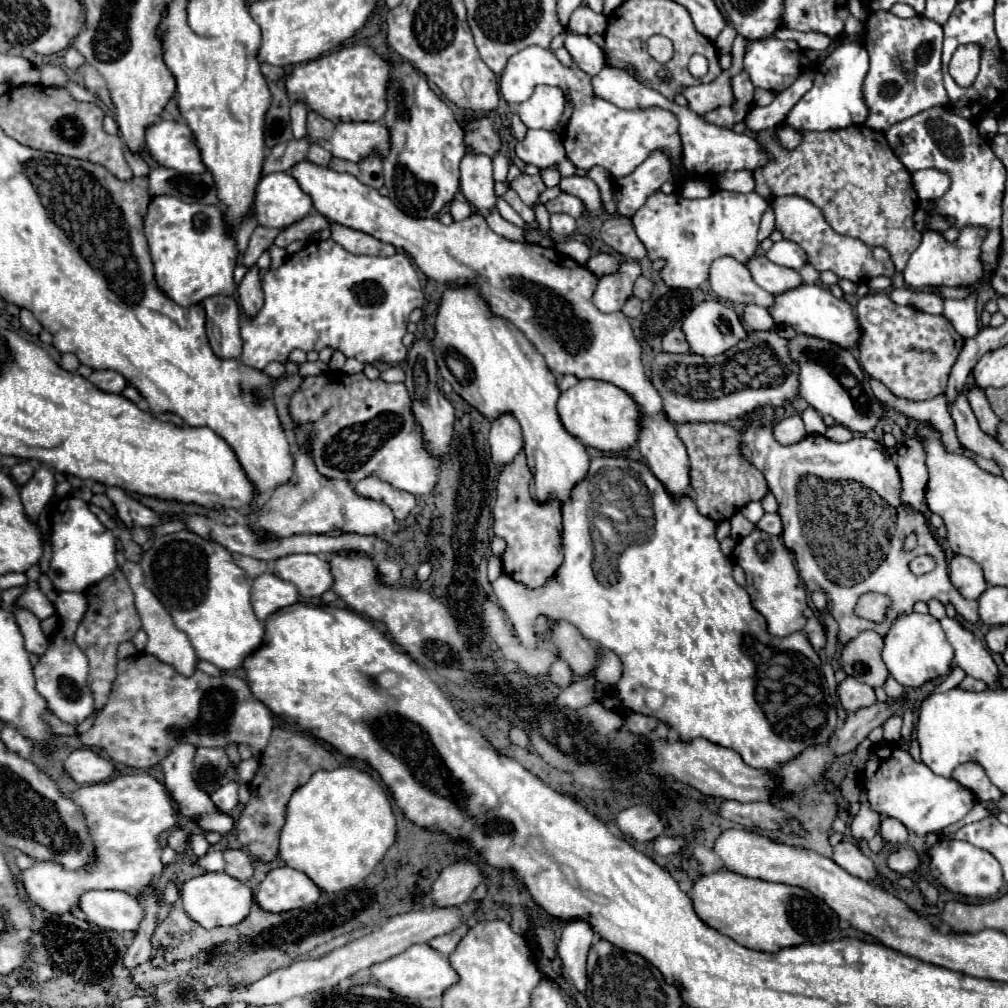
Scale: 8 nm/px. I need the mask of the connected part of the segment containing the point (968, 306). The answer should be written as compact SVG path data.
M976 288L962 300L946 300L944 316L952 322L956 332L962 338L974 338L978 334L978 314L976 314L976 297L980 288Z

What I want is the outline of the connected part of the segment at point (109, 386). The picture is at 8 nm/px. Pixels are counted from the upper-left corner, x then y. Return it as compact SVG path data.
M96 370L96 372L90 374L88 380L92 384L96 384L100 390L114 392L114 394L120 394L128 386L126 378L122 374L118 374L118 372L114 372L114 370Z

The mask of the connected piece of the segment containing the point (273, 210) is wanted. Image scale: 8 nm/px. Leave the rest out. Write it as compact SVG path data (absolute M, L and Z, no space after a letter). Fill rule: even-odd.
M274 172L258 182L254 216L260 226L286 228L300 222L312 210L312 198L300 188L290 172Z

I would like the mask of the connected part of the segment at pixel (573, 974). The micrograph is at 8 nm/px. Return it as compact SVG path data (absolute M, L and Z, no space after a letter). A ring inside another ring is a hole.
M576 920L576 922L568 922L564 926L560 942L558 942L558 956L562 960L564 976L566 978L570 976L574 988L582 994L588 984L586 956L588 956L592 942L594 942L594 936L596 934L588 922Z

